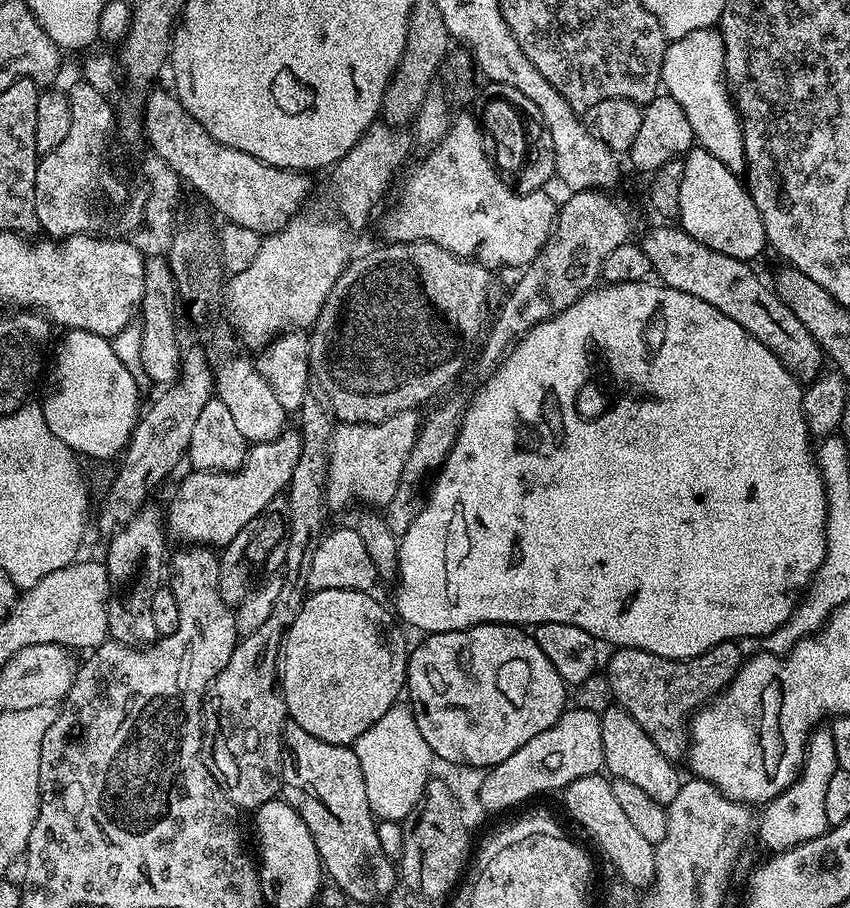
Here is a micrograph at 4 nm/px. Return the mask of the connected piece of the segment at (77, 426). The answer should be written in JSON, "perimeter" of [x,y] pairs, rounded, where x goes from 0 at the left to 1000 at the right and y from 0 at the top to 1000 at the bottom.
{"perimeter":[[[91,361],[76,365],[74,369],[66,383],[61,411],[56,414],[56,433],[53,434],[52,441],[49,439],[54,469],[59,469],[59,478],[64,478],[64,482],[73,482],[73,487],[78,487],[78,491],[82,491],[85,497],[95,503],[135,508],[151,492],[151,483],[160,471],[160,464],[167,457],[161,415],[146,402],[144,394],[139,394],[133,376],[128,371]]]}

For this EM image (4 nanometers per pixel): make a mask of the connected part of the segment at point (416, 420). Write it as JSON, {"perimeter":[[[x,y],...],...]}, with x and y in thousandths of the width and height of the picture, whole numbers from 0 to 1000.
{"perimeter":[[[489,452],[471,454],[444,467],[396,466],[387,489],[385,554],[392,561],[405,559],[413,551],[425,551],[428,557],[456,555],[459,548],[464,548],[464,540],[468,540],[473,513],[478,513],[478,504],[482,504],[495,466],[495,455]]]}

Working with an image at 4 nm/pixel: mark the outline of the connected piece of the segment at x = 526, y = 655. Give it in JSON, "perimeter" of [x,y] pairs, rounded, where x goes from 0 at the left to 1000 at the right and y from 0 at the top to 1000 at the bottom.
{"perimeter":[[[559,687],[556,692],[545,692],[533,696],[511,696],[498,702],[494,710],[486,713],[480,719],[480,742],[478,746],[478,767],[481,767],[485,789],[492,795],[492,804],[496,804],[496,813],[501,813],[501,822],[506,822],[509,834],[514,838],[524,837],[527,841],[552,841],[555,846],[573,848],[586,839],[595,839],[605,826],[614,826],[624,813],[638,808],[638,804],[647,804],[652,795],[665,784],[671,771],[671,762],[664,752],[664,748],[647,733],[647,725],[633,716],[633,707],[629,699],[621,700],[615,691],[605,687]]]}

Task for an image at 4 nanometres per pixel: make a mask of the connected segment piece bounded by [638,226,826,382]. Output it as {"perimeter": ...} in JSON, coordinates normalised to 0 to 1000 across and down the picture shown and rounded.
{"perimeter":[[[799,249],[767,251],[751,270],[764,284],[768,301],[772,304],[776,303],[775,312],[793,319],[802,319],[807,324],[816,324],[816,328],[826,328],[826,333],[835,333],[835,337],[854,346],[854,350],[864,350],[864,355],[868,355],[873,363],[878,363],[892,377],[896,377],[896,381],[905,383],[920,399],[920,403],[925,403],[925,407],[929,407],[929,412],[934,412],[938,419],[954,421],[966,413],[972,393],[962,377],[955,371],[953,363],[948,363],[948,359],[944,359],[944,355],[934,350],[934,341],[929,341],[929,337],[918,331],[916,326],[905,314],[904,317],[899,314],[898,306],[885,296],[886,292],[881,287],[859,284],[859,280],[845,280],[845,275],[835,275],[835,271],[812,262],[812,258],[807,258]]]}

